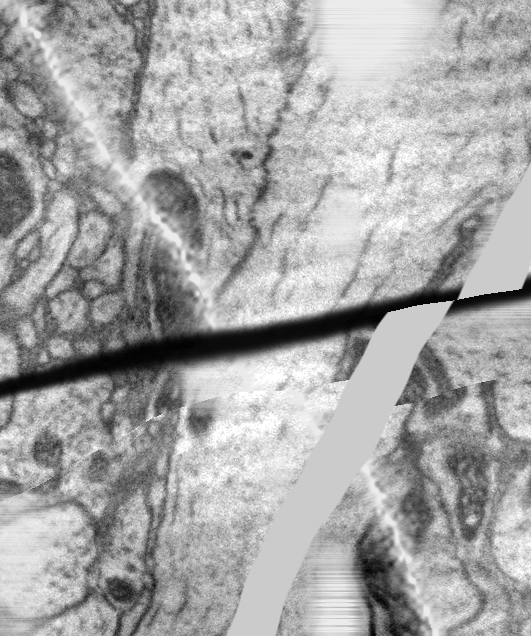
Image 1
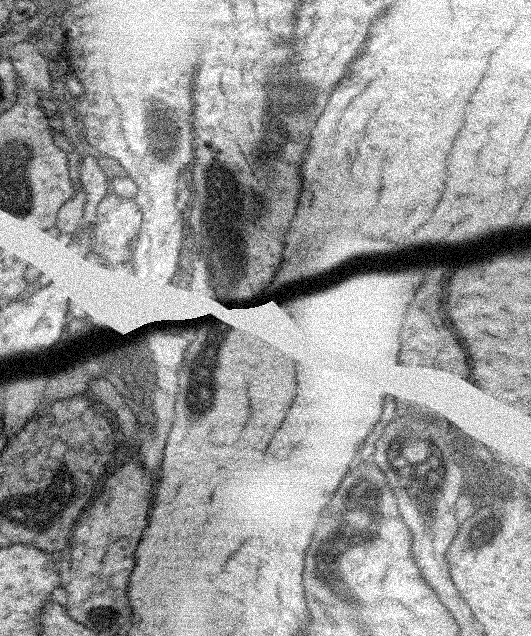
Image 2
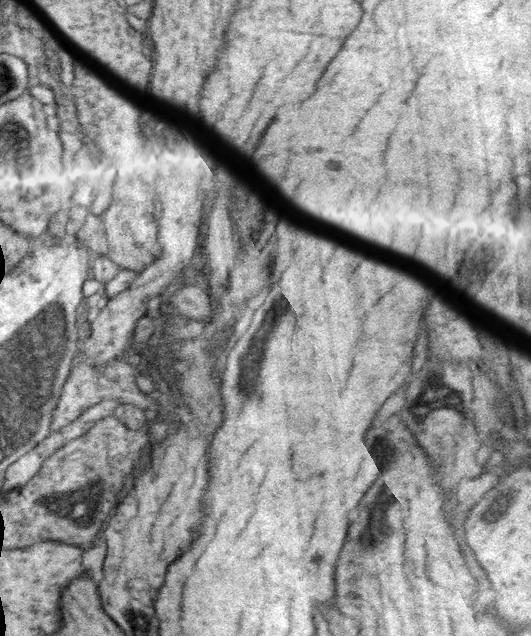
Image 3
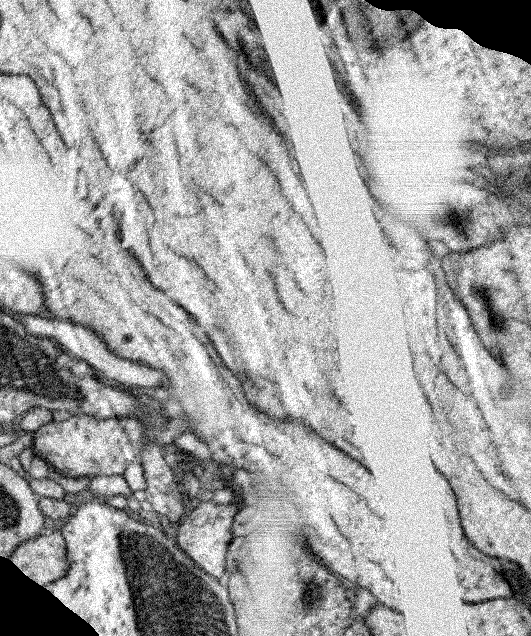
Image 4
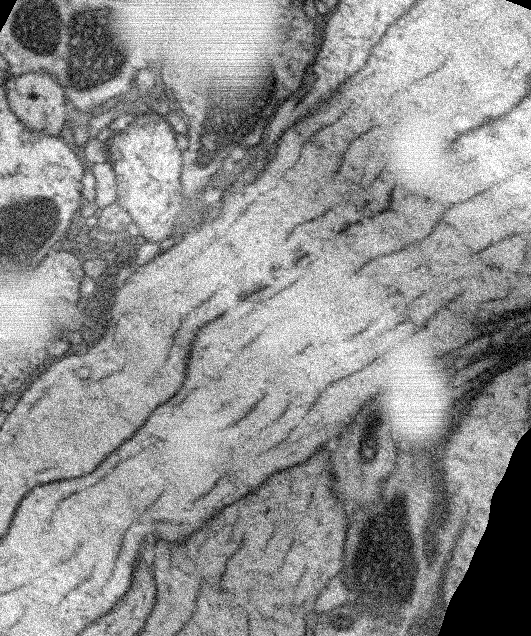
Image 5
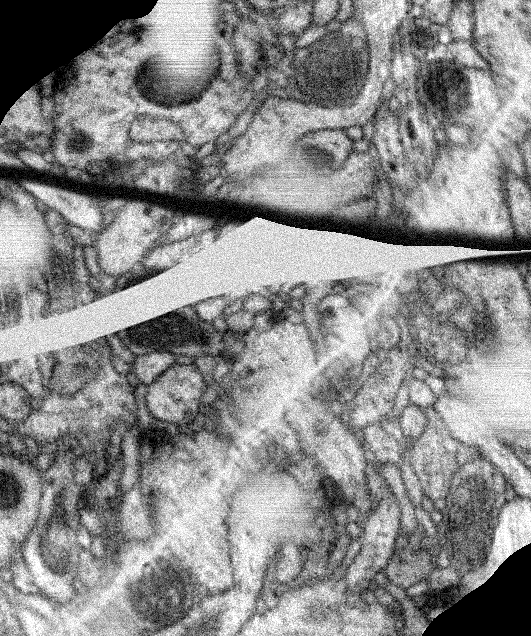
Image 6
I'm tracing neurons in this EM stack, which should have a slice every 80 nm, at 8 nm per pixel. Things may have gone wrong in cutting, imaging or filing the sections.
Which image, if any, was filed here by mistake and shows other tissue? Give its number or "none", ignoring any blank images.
6

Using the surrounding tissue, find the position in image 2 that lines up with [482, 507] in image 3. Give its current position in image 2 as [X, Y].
[459, 544]

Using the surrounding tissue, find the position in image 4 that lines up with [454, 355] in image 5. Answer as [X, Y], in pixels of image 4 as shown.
[269, 135]

